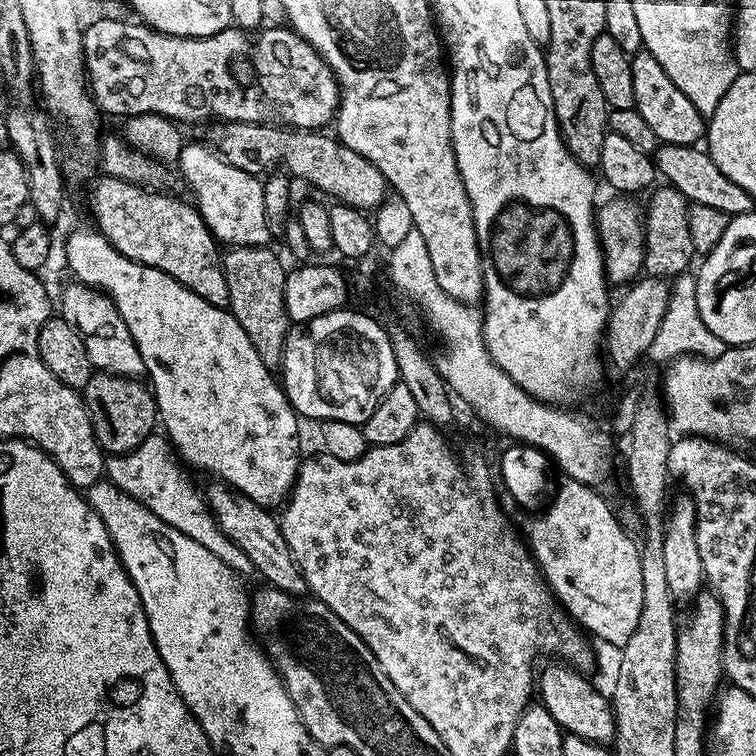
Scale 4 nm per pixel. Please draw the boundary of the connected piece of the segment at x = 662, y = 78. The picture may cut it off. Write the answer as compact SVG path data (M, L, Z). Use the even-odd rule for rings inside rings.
M646 50L635 53L632 56L632 73L634 74L636 112L642 114L646 126L654 130L660 144L696 146L705 139L705 116L694 106L694 102L690 102L690 98L686 98L686 94L682 94L682 90L678 90L678 86L674 86L674 82L670 82L670 74L666 74L666 70L658 66L658 58L654 58Z

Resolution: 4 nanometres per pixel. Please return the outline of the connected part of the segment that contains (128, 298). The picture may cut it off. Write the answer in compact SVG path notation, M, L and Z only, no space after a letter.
M120 258L117 261L109 266L103 287L118 306L122 322L130 326L130 334L142 354L147 379L156 395L159 423L165 428L163 431L177 457L189 469L209 472L212 478L266 509L275 509L275 504L283 505L296 482L302 455L300 440L296 437L301 421L281 381L277 377L275 380L262 358L258 358L258 350L254 350L250 338L246 338L246 330L242 330L228 308L219 308L206 302L206 298L198 298L198 294L182 287L162 270L135 264L133 260Z

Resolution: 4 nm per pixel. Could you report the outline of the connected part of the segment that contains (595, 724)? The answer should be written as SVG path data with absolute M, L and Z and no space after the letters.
M548 662L544 668L544 673L538 676L538 700L544 705L550 715L554 718L554 722L558 722L558 726L567 735L577 736L578 738L586 738L591 744L611 745L616 739L616 717L612 715L612 701L607 695L604 696L584 677L577 669L571 666L565 666L560 662Z

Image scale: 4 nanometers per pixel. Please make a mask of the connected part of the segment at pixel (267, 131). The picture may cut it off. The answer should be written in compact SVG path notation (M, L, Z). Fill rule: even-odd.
M224 122L219 128L220 155L226 162L230 162L230 166L246 170L246 174L263 177L283 169L288 176L305 180L318 191L333 196L333 201L361 210L379 208L389 195L388 183L378 166L362 158L362 154L354 154L354 150L341 144L335 135L324 136L328 134L320 130L293 130L287 126L273 126L271 123Z

